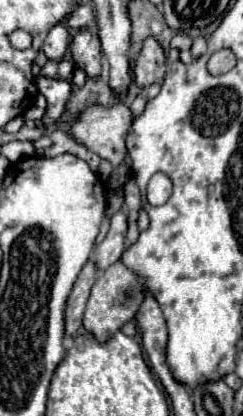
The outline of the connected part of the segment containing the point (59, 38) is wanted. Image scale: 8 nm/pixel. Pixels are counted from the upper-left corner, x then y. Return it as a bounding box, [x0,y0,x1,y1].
[43,22,69,62]

